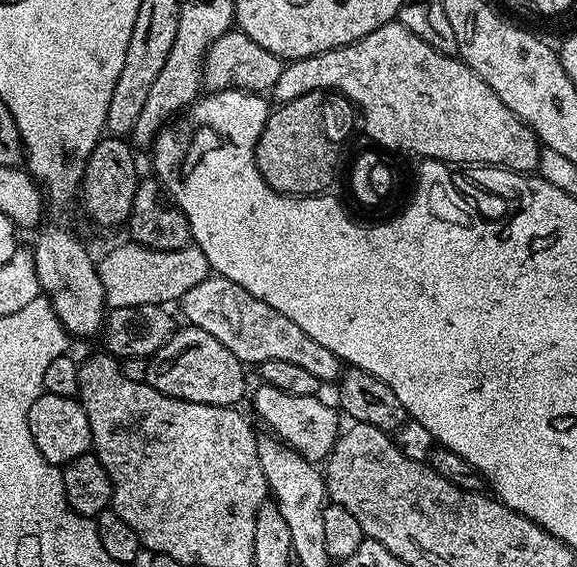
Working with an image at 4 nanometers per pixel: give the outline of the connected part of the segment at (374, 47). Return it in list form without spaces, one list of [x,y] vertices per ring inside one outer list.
[[[392,21],[381,25],[381,29],[373,29],[373,33],[369,33],[363,39],[359,39],[355,43],[351,43],[347,47],[338,47],[337,49],[329,49],[325,53],[317,53],[313,57],[305,57],[304,59],[292,59],[284,66],[281,77],[277,77],[277,85],[273,92],[273,98],[276,104],[282,104],[293,101],[294,98],[301,97],[302,94],[309,93],[313,90],[338,92],[344,98],[351,101],[357,108],[358,114],[363,119],[363,127],[367,130],[366,138],[373,143],[379,143],[389,151],[397,151],[406,153],[408,156],[416,157],[420,160],[439,159],[443,163],[452,165],[482,165],[485,167],[503,167],[506,171],[518,171],[520,173],[531,173],[538,168],[541,158],[541,144],[533,132],[523,124],[517,116],[509,109],[509,105],[505,105],[501,101],[501,97],[497,97],[497,93],[493,93],[493,89],[489,89],[489,85],[485,85],[485,81],[481,81],[481,77],[477,77],[477,73],[473,73],[473,69],[469,69],[469,65],[458,57],[443,55],[437,49],[433,49],[429,45],[425,45],[425,41],[421,41],[421,37],[417,37],[406,27],[405,24],[398,21]]]

